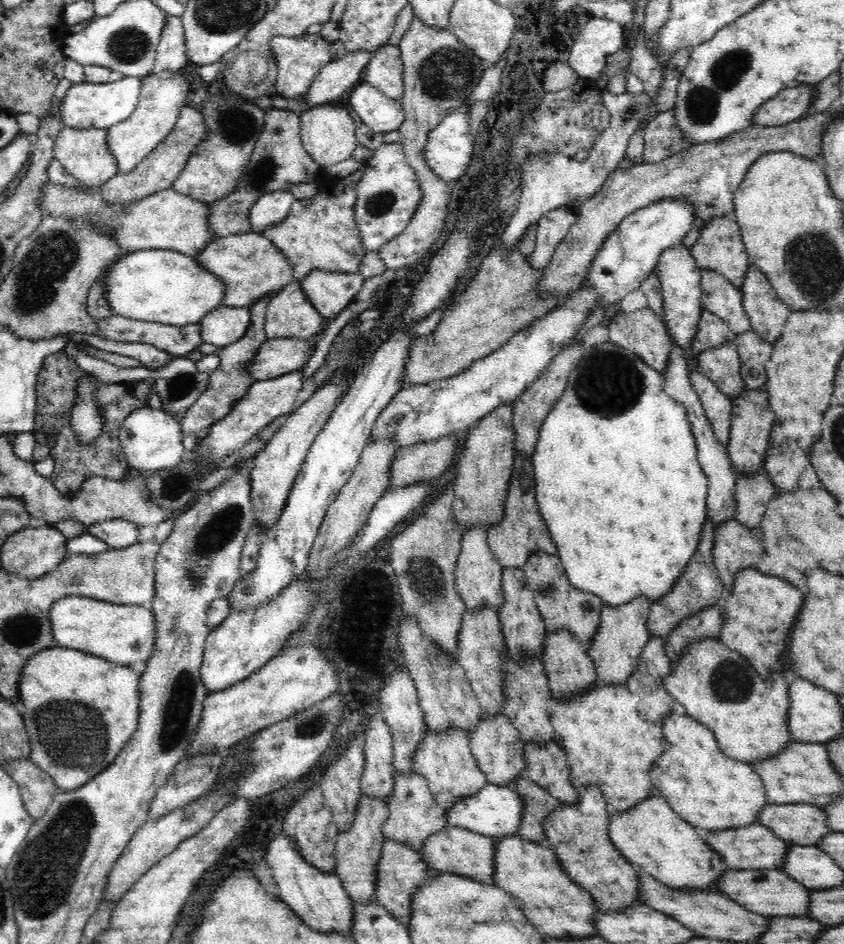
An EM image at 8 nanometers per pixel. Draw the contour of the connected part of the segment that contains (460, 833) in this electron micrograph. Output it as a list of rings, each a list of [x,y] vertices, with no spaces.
[[[459,827],[444,828],[428,835],[423,842],[421,857],[428,868],[435,868],[442,873],[452,873],[470,877],[470,879],[493,884],[495,842],[492,837],[473,833]]]

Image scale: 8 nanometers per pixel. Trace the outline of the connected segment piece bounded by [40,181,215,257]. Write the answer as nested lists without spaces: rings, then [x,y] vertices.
[[[48,181],[41,186],[42,217],[69,218],[71,222],[91,218],[95,226],[111,234],[122,251],[158,249],[172,250],[195,257],[215,236],[208,226],[208,204],[166,189],[150,194],[132,204],[107,204],[99,187],[70,189]]]

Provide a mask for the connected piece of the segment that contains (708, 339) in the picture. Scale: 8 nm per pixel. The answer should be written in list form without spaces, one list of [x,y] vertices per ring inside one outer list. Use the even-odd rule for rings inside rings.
[[[702,309],[697,324],[699,325],[692,346],[700,351],[720,346],[724,342],[734,342],[736,338],[736,334],[728,328],[728,325],[708,309]]]

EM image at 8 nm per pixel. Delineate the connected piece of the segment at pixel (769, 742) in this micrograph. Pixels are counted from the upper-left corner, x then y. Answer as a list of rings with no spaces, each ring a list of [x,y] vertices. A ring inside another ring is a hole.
[[[701,638],[685,648],[662,684],[681,711],[714,733],[724,754],[751,764],[794,741],[787,723],[789,680],[778,671],[765,680],[739,652],[726,648],[716,638]]]

